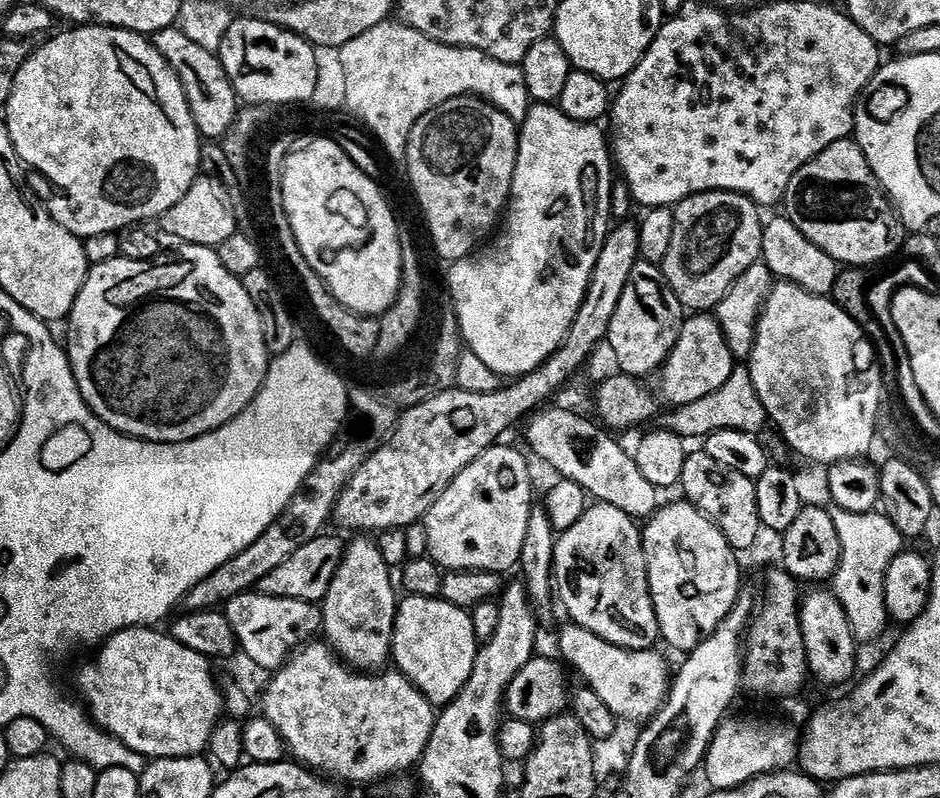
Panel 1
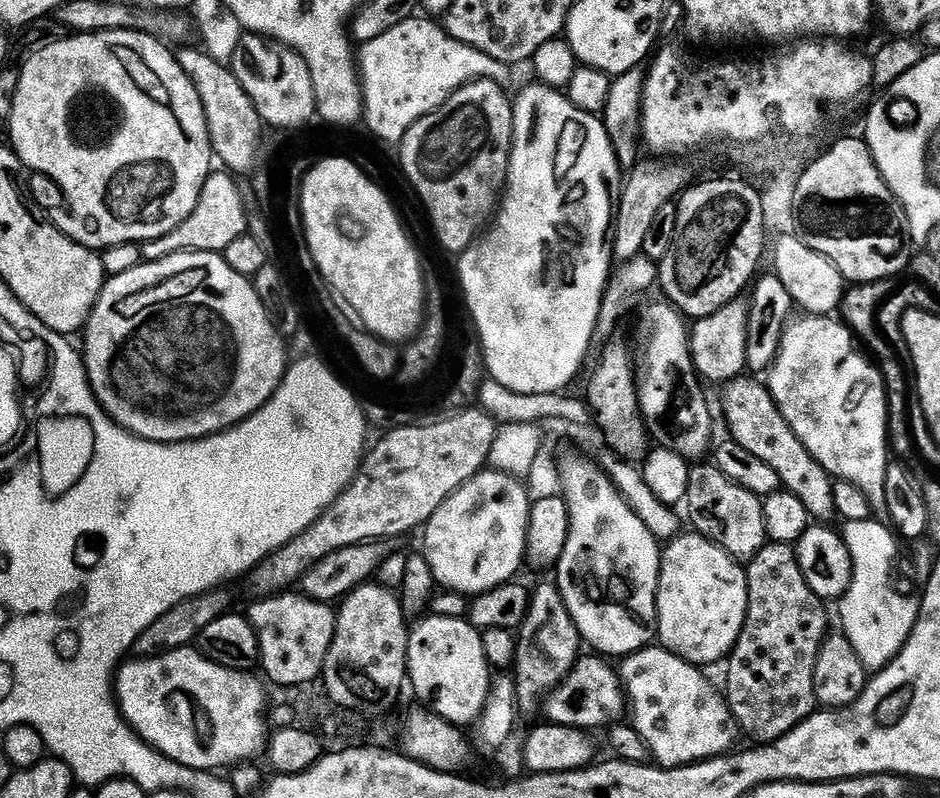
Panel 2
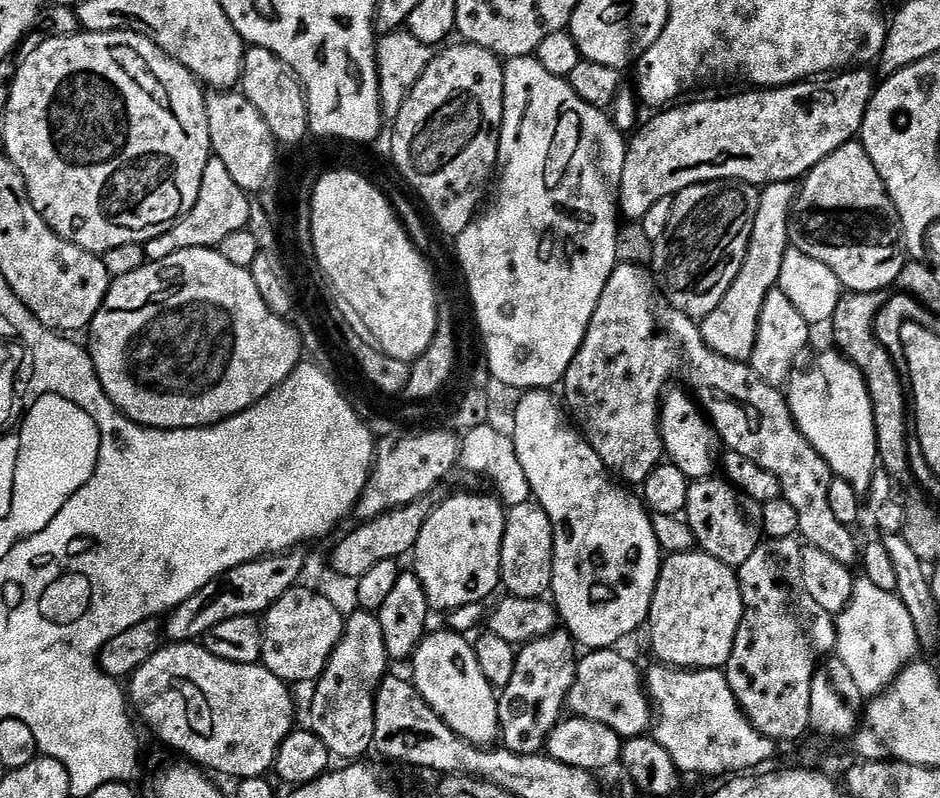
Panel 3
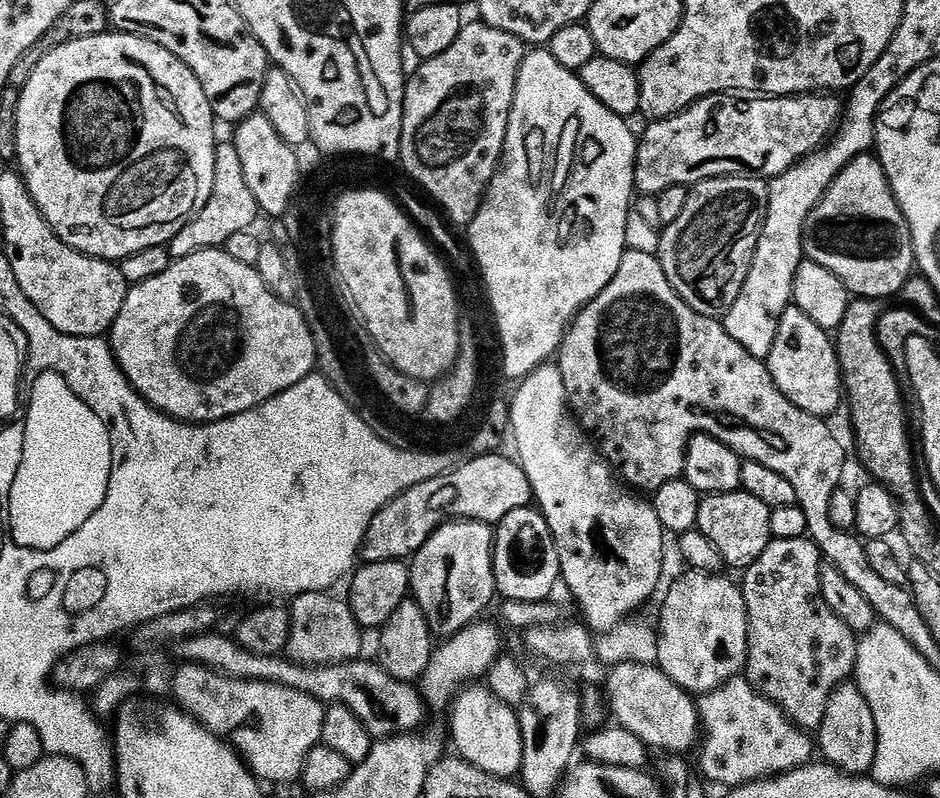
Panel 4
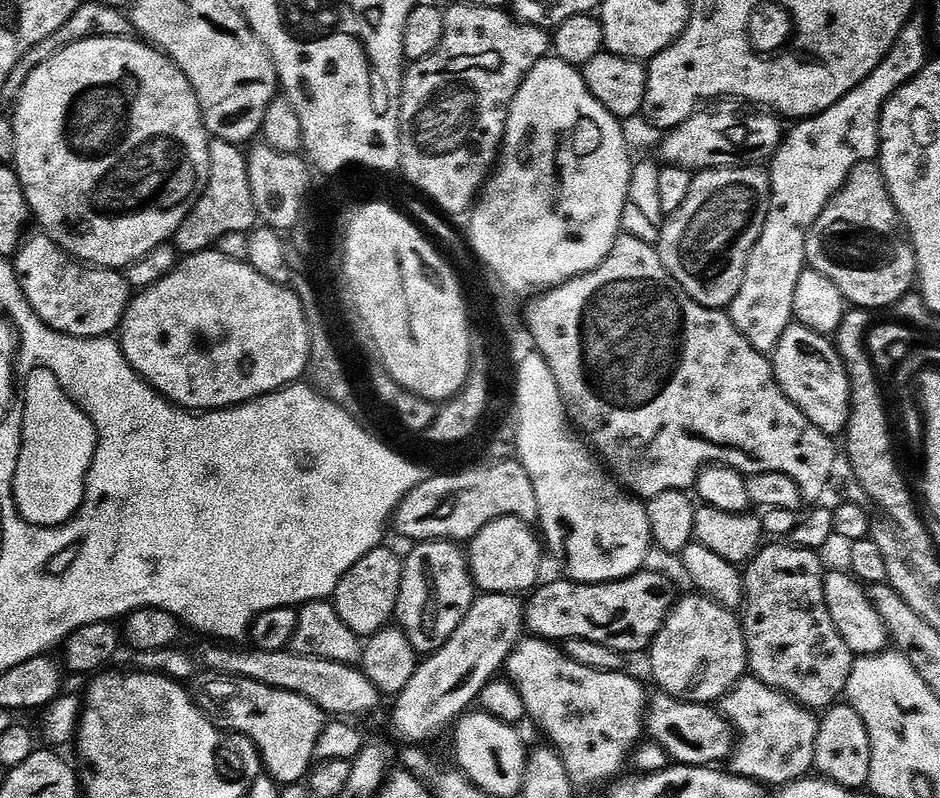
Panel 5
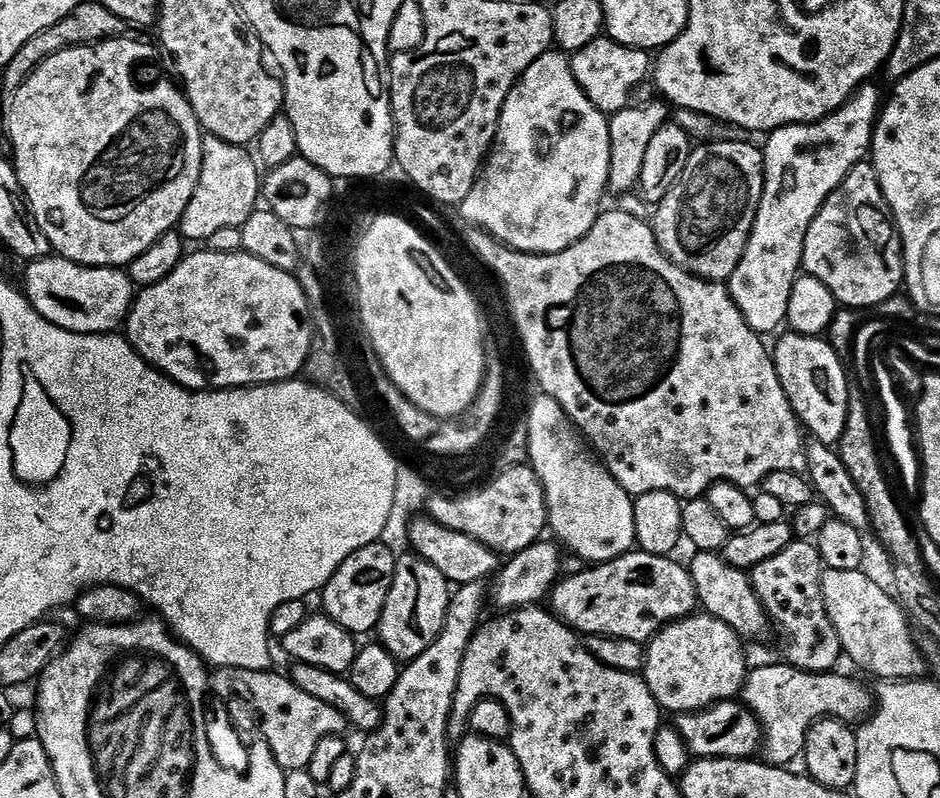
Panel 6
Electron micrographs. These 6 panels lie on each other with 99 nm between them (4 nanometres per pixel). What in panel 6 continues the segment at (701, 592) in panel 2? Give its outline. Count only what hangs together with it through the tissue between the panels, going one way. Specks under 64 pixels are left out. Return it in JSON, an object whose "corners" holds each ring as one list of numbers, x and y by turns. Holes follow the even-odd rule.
{"corners":[[693,614,687,619,678,620,661,627,646,648,644,680,665,713,687,714,702,712,713,705,719,705,741,695,744,681,750,671,750,664,744,661,744,648,741,637,726,622,707,614]]}

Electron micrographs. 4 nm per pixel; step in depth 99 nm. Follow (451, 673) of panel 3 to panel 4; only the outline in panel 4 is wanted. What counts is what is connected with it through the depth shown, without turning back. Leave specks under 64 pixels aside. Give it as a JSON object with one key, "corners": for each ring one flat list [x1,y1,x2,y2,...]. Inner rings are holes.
{"corners":[[468,686,457,695,451,705,452,712,452,740,456,743,455,751,464,760,469,760,478,770,486,770,491,776,503,776,505,778,519,777,522,766,522,730,520,729,520,718,517,709,511,704,503,704,487,686]]}

